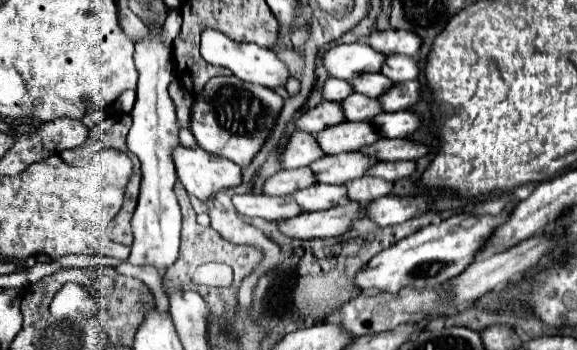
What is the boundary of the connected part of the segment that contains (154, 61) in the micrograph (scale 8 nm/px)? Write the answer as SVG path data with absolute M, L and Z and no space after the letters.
M151 26L151 34L135 44L135 66L139 72L137 100L131 112L133 126L127 134L127 148L141 162L141 194L137 208L131 218L131 228L135 242L131 246L129 262L135 266L153 266L165 272L175 264L179 254L179 232L181 232L181 210L173 192L175 164L173 148L179 146L179 124L175 118L175 104L167 92L167 86L175 80L173 52L159 38L161 28Z

